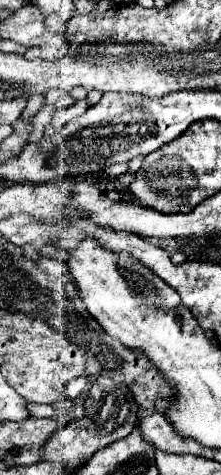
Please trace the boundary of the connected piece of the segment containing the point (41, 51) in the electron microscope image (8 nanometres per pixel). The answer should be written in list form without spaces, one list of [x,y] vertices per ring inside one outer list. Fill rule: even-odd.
[[[56,33],[48,43],[28,49],[24,53],[24,59],[36,59],[38,57],[38,59],[44,59],[44,61],[56,61],[62,55],[66,55],[66,49],[68,49],[68,43],[66,43],[64,33]]]

